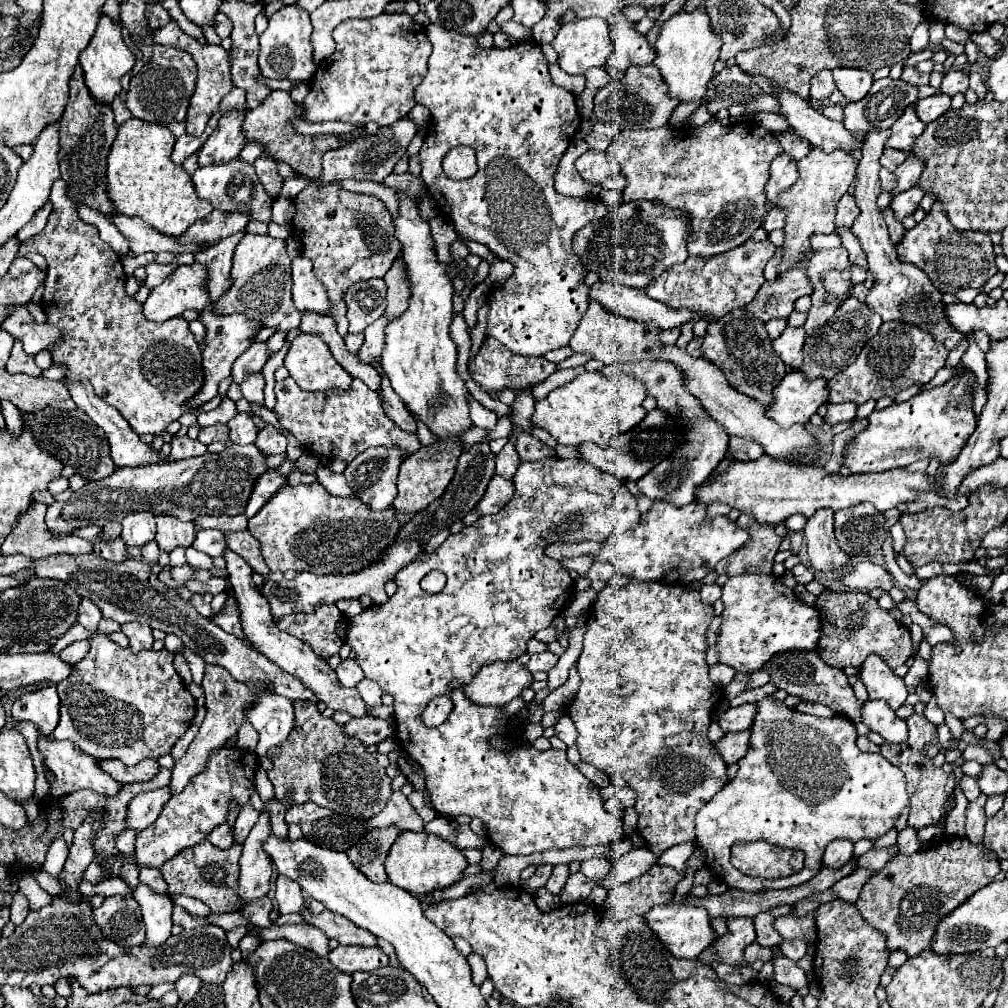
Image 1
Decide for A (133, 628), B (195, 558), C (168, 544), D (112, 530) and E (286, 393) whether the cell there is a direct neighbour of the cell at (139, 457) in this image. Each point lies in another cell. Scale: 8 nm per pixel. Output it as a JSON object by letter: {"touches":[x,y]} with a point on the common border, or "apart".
{"A":"apart","B":"apart","C":"apart","D":"apart","E":"apart"}

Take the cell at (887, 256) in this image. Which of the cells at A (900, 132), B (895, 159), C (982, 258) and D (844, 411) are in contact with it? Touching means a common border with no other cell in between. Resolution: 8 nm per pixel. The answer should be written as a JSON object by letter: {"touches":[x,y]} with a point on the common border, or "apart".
{"A":{"touches":[888,137]},"B":{"touches":[880,157]},"C":{"touches":[917,267]},"D":"apart"}

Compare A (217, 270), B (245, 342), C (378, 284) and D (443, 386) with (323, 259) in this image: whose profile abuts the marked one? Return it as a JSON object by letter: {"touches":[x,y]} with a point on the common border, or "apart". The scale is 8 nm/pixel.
{"A":"apart","B":"apart","C":{"touches":[345,302]},"D":{"touches":[396,237]}}

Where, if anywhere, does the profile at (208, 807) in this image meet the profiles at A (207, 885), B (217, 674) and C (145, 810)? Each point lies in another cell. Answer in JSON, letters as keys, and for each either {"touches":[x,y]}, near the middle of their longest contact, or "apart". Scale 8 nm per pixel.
{"A":{"touches":[181,851]},"B":{"touches":[201,772]},"C":{"touches":[159,813]}}

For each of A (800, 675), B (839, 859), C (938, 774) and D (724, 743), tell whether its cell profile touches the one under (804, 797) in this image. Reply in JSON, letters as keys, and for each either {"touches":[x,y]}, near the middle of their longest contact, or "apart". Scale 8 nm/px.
{"A":{"touches":[846,717]},"B":{"touches":[831,841]},"C":{"touches":[901,771]},"D":{"touches":[747,747]}}

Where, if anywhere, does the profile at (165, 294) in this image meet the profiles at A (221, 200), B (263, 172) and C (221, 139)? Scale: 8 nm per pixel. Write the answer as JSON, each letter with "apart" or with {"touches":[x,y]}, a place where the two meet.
{"A":"apart","B":"apart","C":"apart"}

